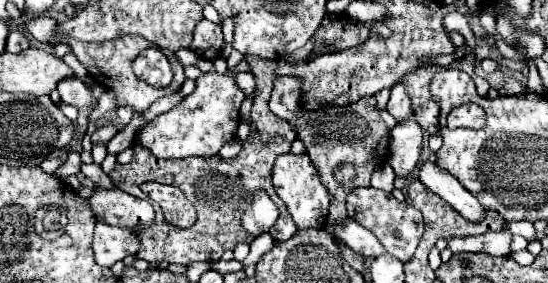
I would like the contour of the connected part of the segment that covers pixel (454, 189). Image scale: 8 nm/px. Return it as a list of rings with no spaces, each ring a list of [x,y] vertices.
[[[434,162],[422,164],[420,182],[428,190],[438,194],[442,200],[446,200],[456,212],[460,212],[470,222],[480,222],[484,218],[486,210],[480,206],[480,202],[466,188],[462,188],[462,184],[452,174],[446,174]]]

